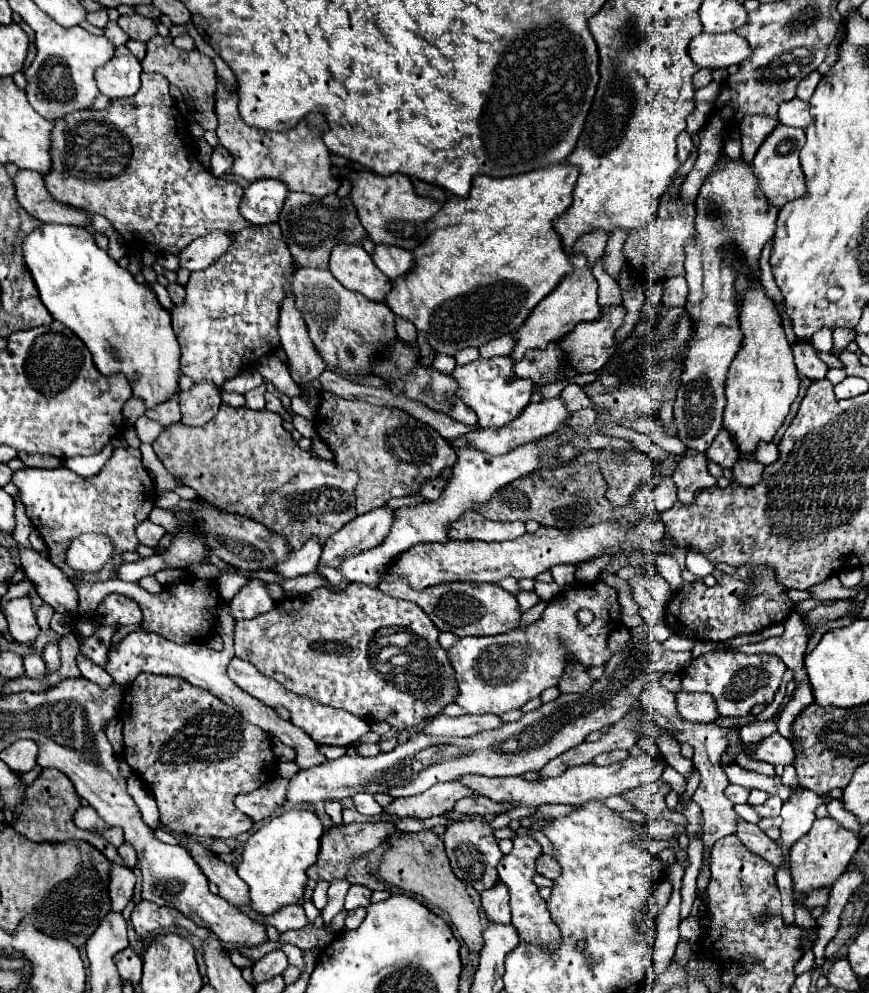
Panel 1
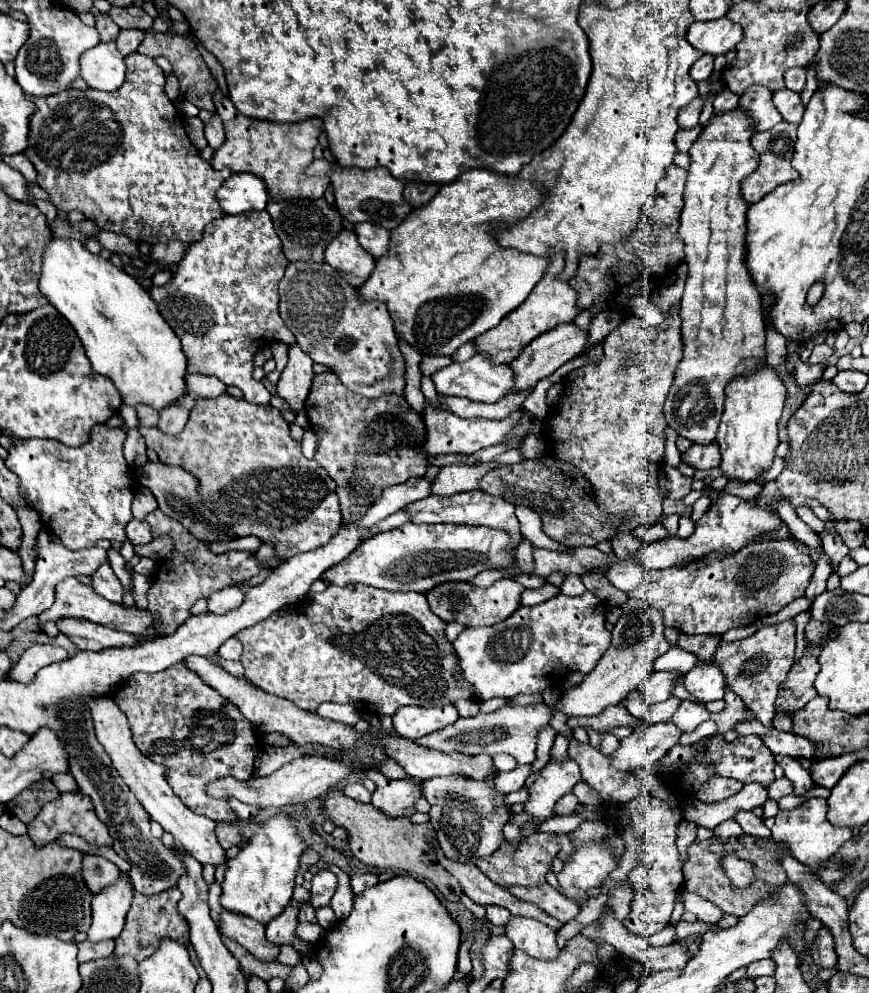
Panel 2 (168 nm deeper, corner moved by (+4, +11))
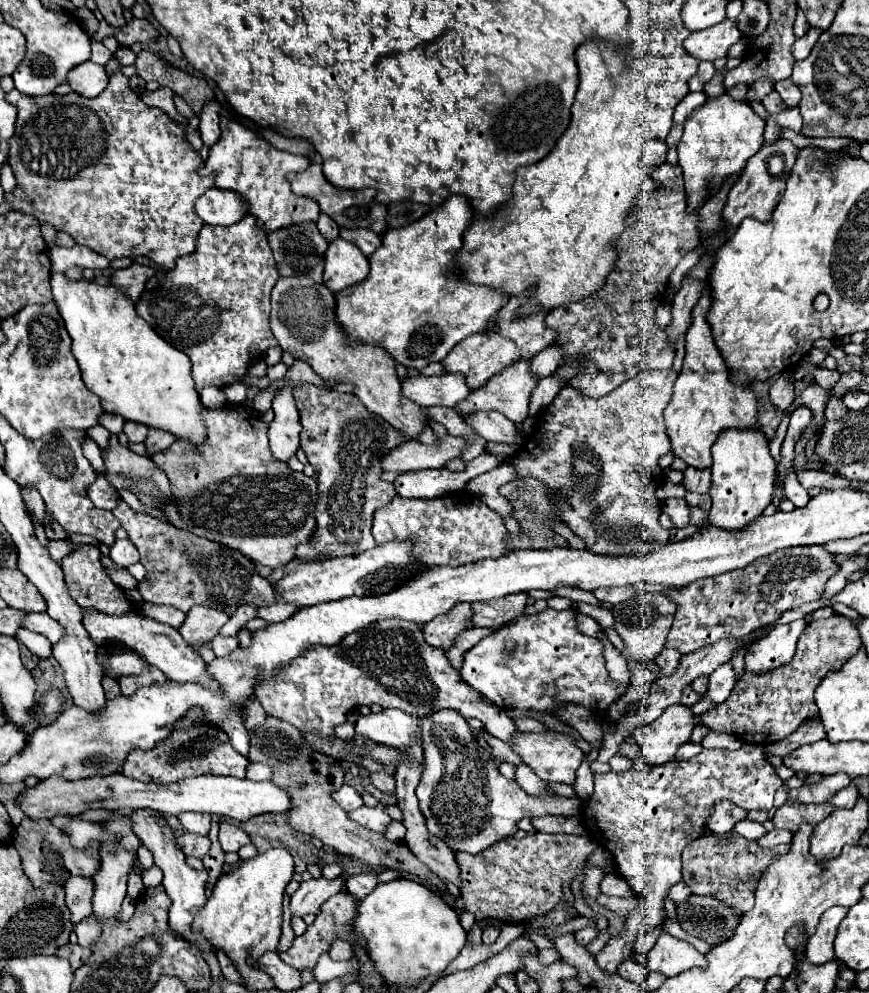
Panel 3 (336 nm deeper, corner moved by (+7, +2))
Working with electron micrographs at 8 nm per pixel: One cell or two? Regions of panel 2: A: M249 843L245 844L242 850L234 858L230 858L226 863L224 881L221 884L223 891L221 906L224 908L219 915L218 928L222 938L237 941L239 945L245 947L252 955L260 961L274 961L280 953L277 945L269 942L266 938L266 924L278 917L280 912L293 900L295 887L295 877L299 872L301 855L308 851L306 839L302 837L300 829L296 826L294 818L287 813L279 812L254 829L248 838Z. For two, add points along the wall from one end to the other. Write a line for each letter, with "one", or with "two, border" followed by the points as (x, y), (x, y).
A: two, border (224, 909), (247, 914), (265, 925)

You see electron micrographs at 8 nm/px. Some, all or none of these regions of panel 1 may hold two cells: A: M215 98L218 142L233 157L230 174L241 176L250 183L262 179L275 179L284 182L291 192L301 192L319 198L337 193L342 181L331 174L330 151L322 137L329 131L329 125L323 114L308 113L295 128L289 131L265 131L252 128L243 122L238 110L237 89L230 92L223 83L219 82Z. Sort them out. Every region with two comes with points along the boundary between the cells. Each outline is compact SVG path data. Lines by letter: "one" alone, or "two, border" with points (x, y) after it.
A: one

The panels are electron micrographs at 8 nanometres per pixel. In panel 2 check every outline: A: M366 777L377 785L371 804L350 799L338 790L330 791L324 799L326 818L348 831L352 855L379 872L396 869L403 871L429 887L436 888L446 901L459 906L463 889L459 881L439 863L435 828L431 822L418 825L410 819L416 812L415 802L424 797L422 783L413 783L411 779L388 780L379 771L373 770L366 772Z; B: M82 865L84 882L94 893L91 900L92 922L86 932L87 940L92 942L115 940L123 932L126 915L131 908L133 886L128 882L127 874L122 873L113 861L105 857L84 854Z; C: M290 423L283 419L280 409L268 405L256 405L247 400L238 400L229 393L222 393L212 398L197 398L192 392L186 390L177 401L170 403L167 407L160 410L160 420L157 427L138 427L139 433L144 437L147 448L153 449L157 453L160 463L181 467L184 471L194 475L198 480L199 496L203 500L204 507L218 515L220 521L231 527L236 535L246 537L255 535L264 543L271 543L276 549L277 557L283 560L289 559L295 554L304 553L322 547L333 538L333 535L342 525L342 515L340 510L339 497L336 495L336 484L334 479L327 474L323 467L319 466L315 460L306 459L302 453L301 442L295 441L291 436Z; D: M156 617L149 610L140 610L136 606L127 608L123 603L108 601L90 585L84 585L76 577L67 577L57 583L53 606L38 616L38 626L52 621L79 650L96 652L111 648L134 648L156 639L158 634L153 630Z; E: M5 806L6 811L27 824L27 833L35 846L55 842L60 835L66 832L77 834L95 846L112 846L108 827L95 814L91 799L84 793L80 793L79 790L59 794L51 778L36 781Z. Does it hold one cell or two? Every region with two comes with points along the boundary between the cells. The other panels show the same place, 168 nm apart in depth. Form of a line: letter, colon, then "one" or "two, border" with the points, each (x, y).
A: two, border (371, 804), (389, 816), (404, 815), (409, 817)
B: two, border (123, 873), (113, 884), (94, 894)
C: two, border (198, 398), (184, 426), (176, 434), (169, 434), (157, 427)
D: two, border (54, 623), (59, 618), (73, 616), (87, 618), (131, 633), (144, 633), (152, 629)
E: two, border (58, 793), (57, 797), (50, 800), (28, 824)

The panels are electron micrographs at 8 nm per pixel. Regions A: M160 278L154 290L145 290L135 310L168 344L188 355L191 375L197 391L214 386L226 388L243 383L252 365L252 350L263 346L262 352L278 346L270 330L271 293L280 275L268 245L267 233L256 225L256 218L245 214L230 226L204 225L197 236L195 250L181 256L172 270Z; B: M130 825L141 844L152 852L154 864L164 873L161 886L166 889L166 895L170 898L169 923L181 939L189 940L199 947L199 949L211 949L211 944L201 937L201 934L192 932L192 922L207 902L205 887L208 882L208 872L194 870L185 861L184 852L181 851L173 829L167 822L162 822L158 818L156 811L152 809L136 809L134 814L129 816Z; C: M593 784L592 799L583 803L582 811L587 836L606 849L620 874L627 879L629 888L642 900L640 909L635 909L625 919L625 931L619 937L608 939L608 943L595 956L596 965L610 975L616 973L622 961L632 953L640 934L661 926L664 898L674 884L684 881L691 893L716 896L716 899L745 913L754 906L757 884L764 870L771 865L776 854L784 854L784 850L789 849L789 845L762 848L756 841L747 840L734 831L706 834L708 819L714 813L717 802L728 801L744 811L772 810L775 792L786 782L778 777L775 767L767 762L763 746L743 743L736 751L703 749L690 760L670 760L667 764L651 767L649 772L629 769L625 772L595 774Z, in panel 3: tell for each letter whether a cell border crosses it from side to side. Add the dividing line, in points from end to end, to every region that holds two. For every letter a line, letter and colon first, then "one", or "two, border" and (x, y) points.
A: one
B: one
C: two, border (705, 834), (694, 839), (683, 848), (680, 855), (682, 880)

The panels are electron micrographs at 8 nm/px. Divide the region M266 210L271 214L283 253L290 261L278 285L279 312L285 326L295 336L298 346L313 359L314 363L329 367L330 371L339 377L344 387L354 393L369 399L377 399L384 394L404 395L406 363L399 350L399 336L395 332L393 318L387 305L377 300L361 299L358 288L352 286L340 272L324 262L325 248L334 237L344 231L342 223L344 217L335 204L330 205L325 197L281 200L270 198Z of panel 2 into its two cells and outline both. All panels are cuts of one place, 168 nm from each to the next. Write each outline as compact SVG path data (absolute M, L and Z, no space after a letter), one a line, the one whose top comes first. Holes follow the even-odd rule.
M325 197L317 199L290 198L277 200L270 198L266 210L271 214L273 226L279 236L285 257L290 262L324 262L324 251L341 231L343 220L335 204L330 205Z
M289 262L278 285L278 291L281 318L295 336L298 346L314 363L329 367L344 387L369 399L377 399L384 394L404 395L406 363L399 350L399 336L395 332L393 318L387 305L377 300L361 299L358 288L347 282L340 272L326 262Z

